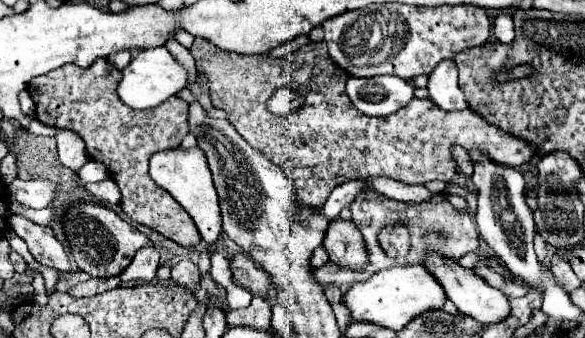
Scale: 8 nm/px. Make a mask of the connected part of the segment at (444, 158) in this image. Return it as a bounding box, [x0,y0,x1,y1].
[190,38,536,208]

